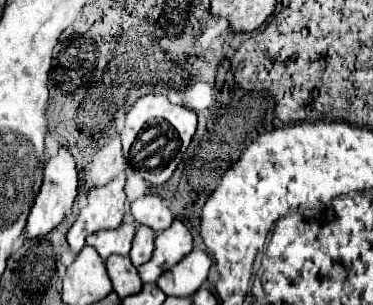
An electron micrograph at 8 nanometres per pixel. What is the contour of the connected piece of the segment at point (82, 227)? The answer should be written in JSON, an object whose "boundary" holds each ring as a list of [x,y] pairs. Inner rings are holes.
{"boundary":[[[118,174],[112,182],[100,188],[88,190],[88,206],[78,214],[76,222],[68,230],[68,244],[72,252],[80,252],[86,244],[86,236],[106,228],[118,228],[126,214],[124,194],[126,174]]]}

